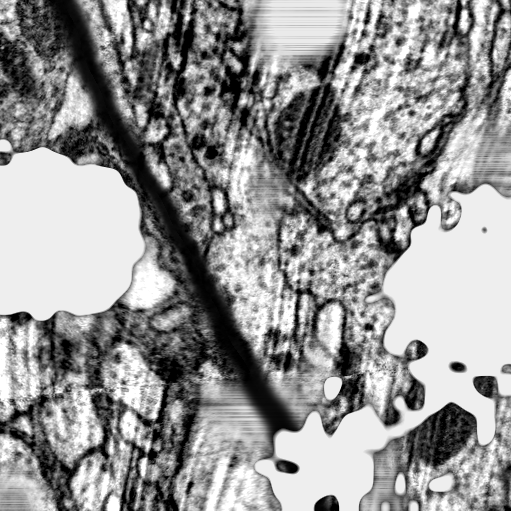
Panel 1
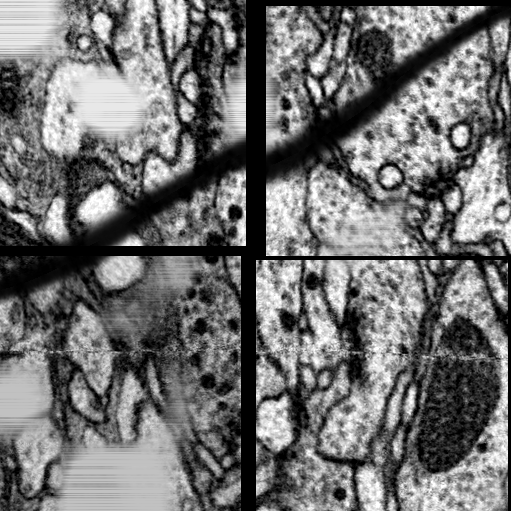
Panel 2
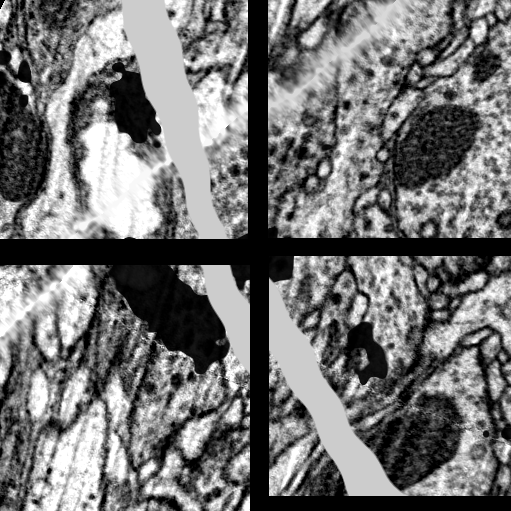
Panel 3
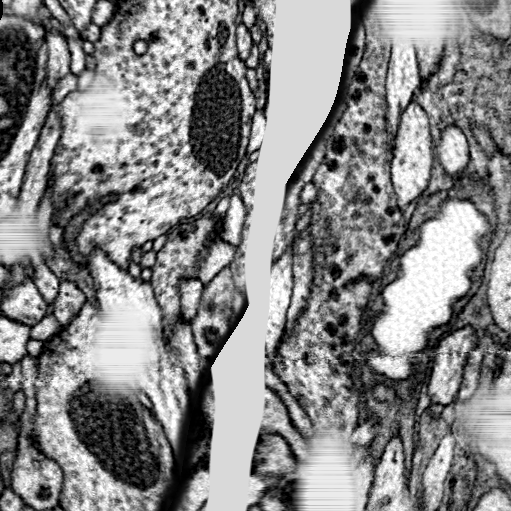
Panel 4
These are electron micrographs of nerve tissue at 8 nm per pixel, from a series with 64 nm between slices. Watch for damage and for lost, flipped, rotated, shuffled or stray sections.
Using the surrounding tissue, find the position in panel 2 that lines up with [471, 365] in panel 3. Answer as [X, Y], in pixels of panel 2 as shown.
[471, 283]

